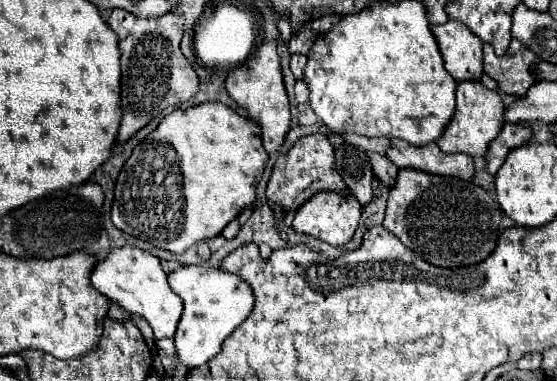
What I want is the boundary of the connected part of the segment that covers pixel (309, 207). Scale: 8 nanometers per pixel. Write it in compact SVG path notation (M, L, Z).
M319 192L313 198L309 198L297 212L295 212L295 220L293 220L293 230L299 234L309 234L315 236L323 242L329 242L331 246L345 246L359 224L359 216L361 216L361 204L357 204L357 200L353 200L353 196L345 198L341 194L335 192Z

